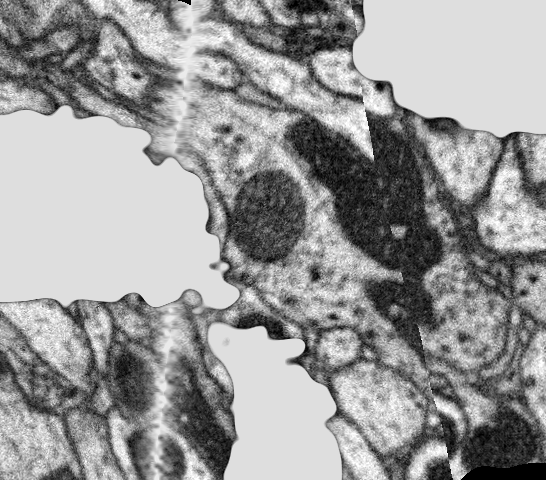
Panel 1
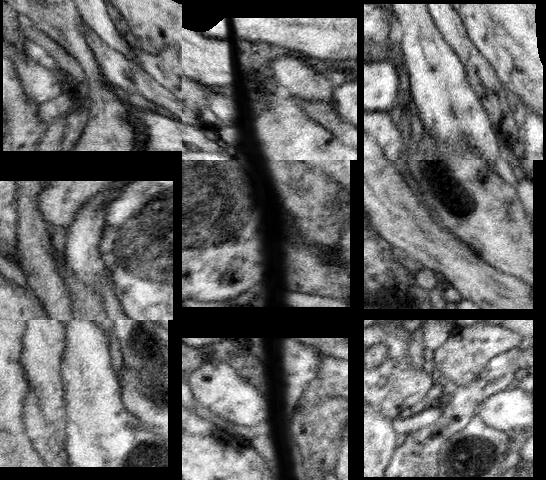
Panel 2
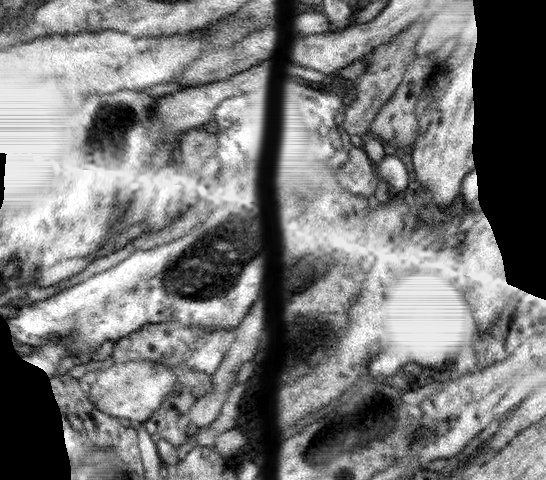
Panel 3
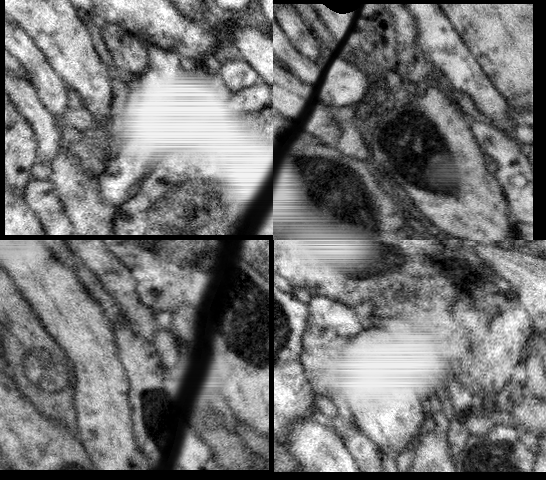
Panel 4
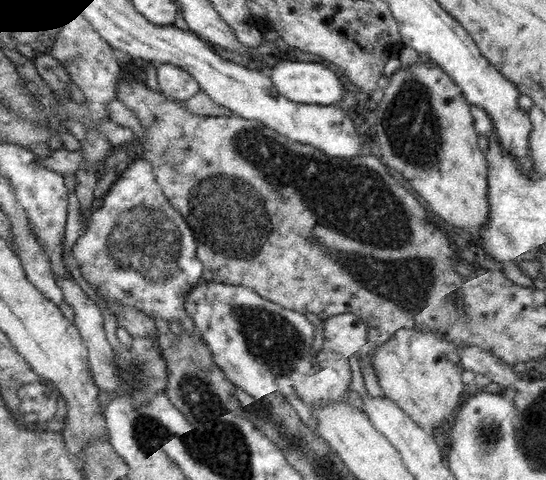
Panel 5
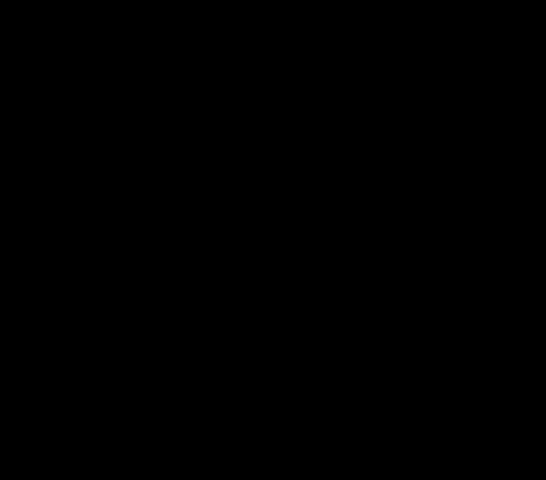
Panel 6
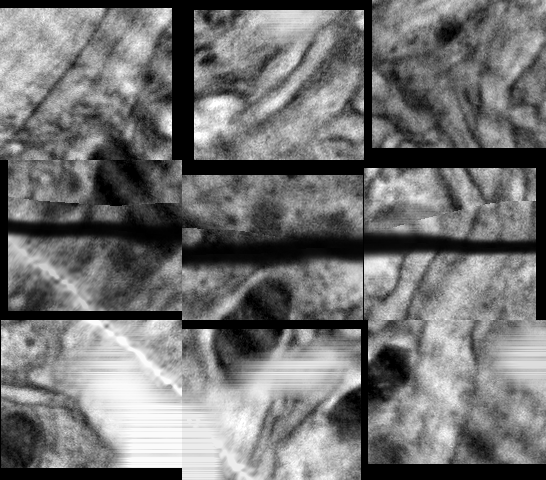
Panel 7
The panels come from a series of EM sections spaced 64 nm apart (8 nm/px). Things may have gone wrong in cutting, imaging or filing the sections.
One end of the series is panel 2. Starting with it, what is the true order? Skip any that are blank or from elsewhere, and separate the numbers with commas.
2, 3, 7, 4, 5, 1

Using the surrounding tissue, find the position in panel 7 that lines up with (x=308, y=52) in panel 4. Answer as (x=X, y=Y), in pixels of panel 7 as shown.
(x=279, y=74)

